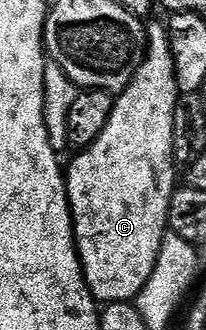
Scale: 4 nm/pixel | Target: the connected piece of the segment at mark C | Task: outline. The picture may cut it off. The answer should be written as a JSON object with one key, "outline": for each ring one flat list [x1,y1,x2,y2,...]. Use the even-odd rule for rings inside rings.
{"outline":[[151,21,146,26,146,41,148,43,146,56,142,59,140,68,132,76,132,80,126,85,126,89,117,95,114,107,112,108,112,116,108,116,108,125,104,127,104,132,100,132,98,139,86,150,75,153,70,166,68,162,64,170,66,175,66,195,70,201,70,214,74,217,74,242,78,245,78,259,82,262,82,271,92,296,102,304,134,302,140,291,144,288,144,284,148,284,148,276,152,276,152,272,156,268,156,260,160,256,162,241,166,239,168,233,168,208,170,207,170,197,174,195,176,189,176,181,174,182,176,167,174,165,174,157,172,156,172,116,174,115,176,100,180,91,174,76,174,61,170,51,167,27,163,23,161,26,160,23,153,22]]}

